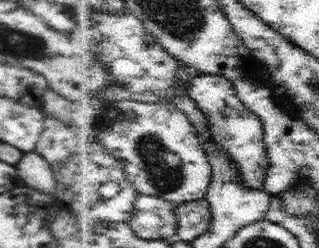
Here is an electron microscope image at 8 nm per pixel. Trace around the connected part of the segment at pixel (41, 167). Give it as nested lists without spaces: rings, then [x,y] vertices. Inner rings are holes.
[[[26,153],[22,161],[16,165],[18,175],[34,189],[48,191],[48,194],[55,197],[55,180],[53,169],[46,159],[42,159],[38,153]]]

